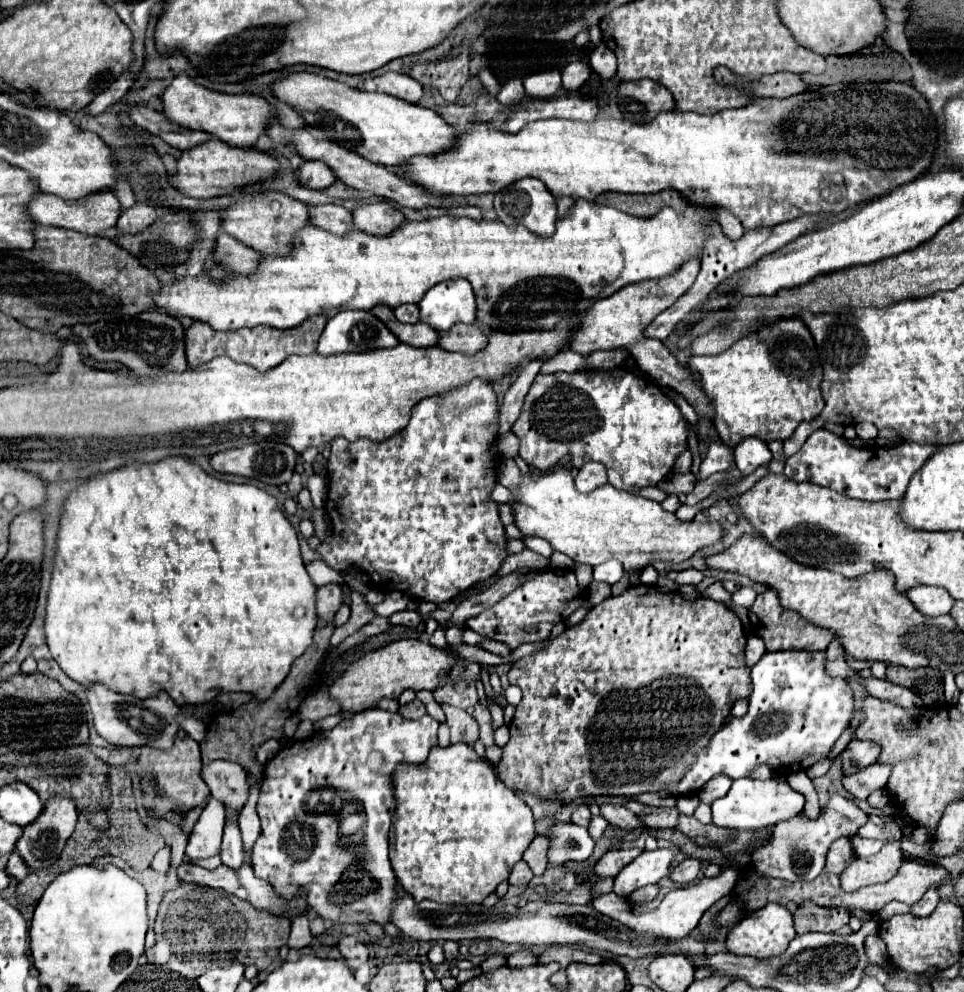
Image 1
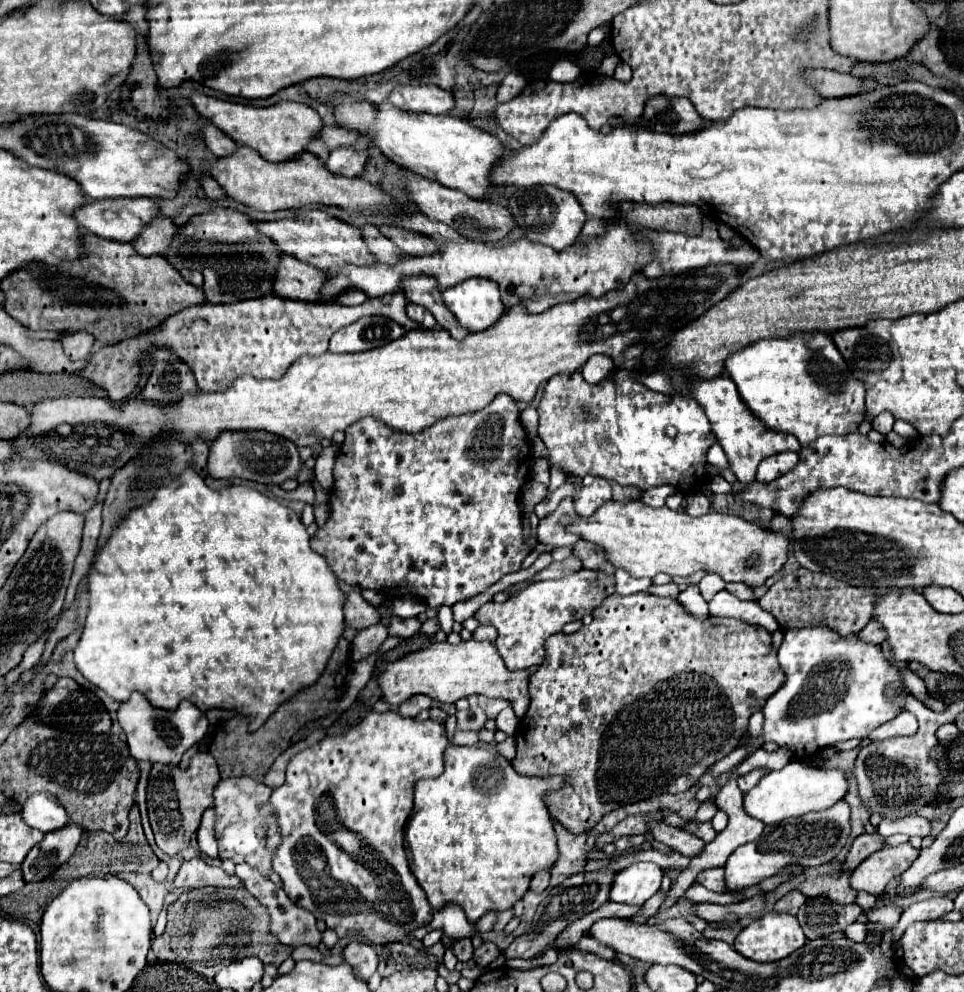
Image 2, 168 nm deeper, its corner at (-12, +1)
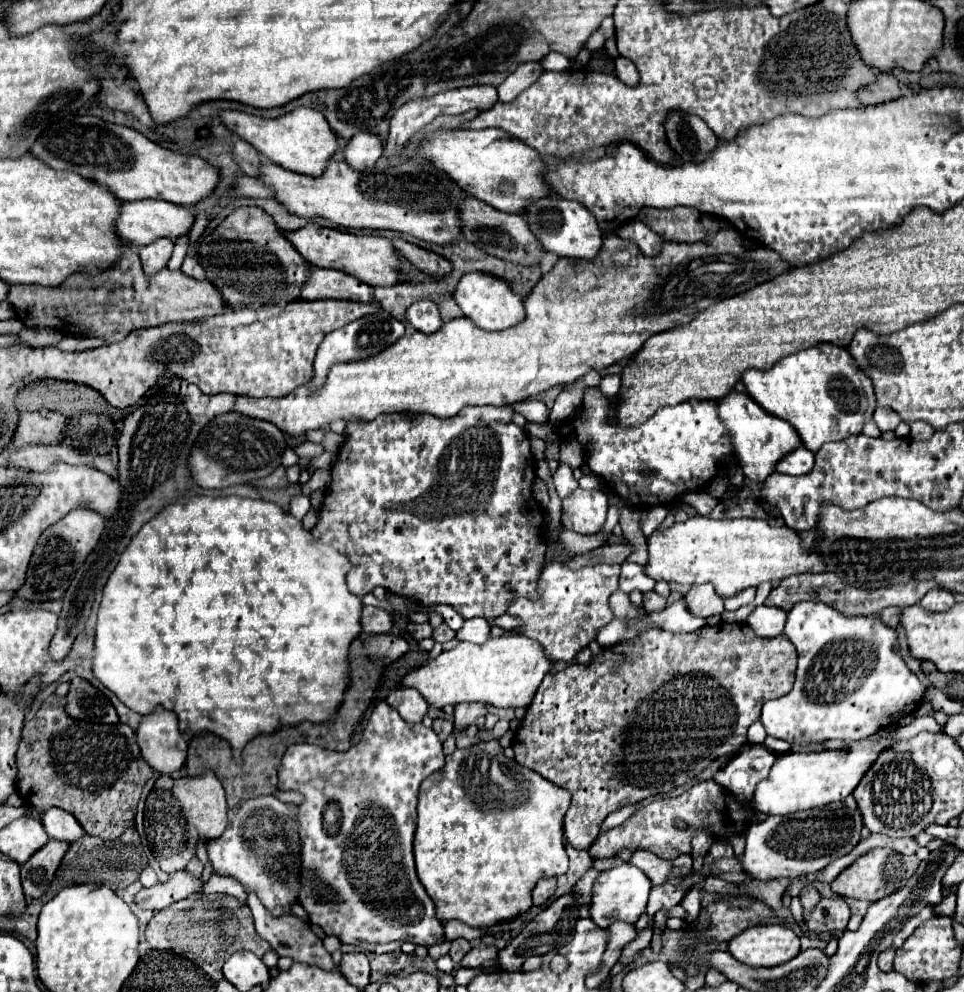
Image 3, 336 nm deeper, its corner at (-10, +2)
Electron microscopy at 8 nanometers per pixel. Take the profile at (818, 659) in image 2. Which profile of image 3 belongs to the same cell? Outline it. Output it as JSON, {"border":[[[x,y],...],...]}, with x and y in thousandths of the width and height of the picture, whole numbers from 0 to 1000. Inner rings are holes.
{"border":[[[828,607],[817,617],[813,639],[828,657],[826,690],[815,702],[797,706],[790,712],[788,726],[797,742],[815,746],[820,750],[840,750],[859,744],[890,748],[932,728],[938,720],[952,716],[961,692],[942,675],[929,655],[929,637],[917,631],[911,621],[878,623],[855,607]]]}

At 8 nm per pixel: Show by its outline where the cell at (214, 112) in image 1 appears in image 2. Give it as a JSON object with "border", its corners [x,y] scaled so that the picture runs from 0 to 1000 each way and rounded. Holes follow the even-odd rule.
{"border":[[[207,94],[199,96],[199,104],[205,110],[205,114],[214,118],[218,124],[222,124],[228,132],[239,136],[245,144],[261,148],[276,162],[282,162],[282,164],[293,164],[297,160],[307,160],[309,156],[313,156],[320,144],[326,142],[334,130],[332,116],[315,104],[293,102],[282,108],[259,108],[259,106],[228,102]]]}

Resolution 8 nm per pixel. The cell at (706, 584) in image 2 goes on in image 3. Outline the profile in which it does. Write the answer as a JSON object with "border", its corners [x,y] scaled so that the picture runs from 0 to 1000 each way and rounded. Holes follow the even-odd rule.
{"border":[[[737,587],[718,591],[716,597],[712,599],[712,609],[722,621],[728,621],[728,623],[751,617],[749,603],[743,599],[743,595],[741,595],[741,591]]]}

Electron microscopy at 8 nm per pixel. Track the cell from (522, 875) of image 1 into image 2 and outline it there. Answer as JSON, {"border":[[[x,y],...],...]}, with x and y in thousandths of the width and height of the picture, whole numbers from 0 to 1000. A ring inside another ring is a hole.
{"border":[[[560,878],[558,882],[554,882],[554,888],[550,890],[550,896],[554,900],[562,900],[564,896],[568,896],[568,890],[571,890],[571,880],[568,878]]]}

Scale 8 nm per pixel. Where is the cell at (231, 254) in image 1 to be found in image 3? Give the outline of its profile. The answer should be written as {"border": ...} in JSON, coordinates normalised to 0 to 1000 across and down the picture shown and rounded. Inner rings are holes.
{"border":[[[320,268],[320,282],[313,288],[311,300],[313,302],[353,300],[353,302],[384,304],[386,302],[386,290],[380,288],[378,284],[357,276],[357,274]]]}

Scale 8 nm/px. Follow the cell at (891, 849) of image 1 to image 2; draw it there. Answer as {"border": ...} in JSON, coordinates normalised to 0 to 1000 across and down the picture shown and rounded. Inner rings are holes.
{"border":[[[944,850],[929,854],[917,854],[896,866],[882,882],[882,894],[886,898],[898,898],[907,904],[917,902],[919,894],[934,884],[952,864],[952,856]]]}

